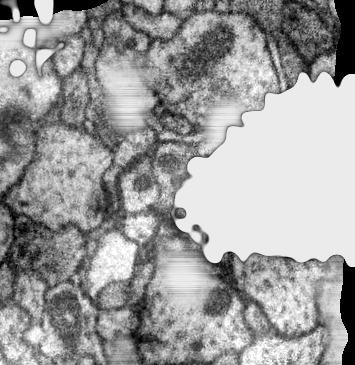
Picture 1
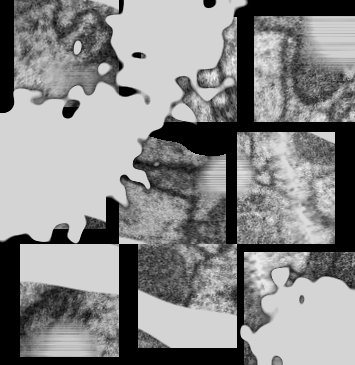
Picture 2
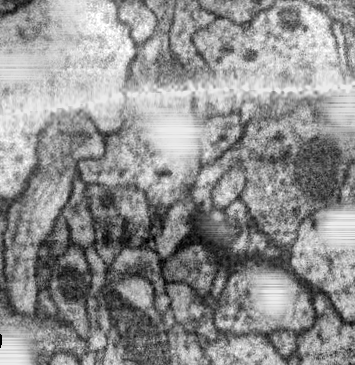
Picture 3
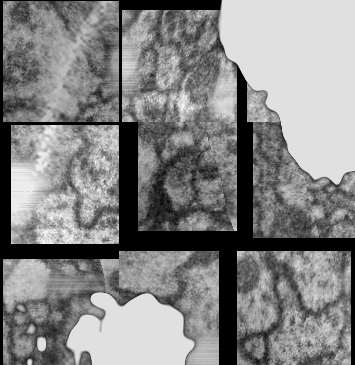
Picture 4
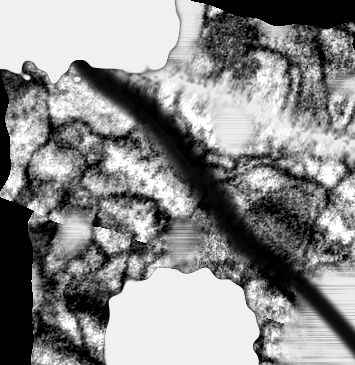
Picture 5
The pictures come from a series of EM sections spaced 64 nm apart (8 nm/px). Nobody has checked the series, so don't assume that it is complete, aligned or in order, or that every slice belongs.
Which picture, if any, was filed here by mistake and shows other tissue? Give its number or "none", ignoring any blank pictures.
none

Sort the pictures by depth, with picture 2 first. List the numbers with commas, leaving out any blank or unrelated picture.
2, 5, 3, 4, 1

